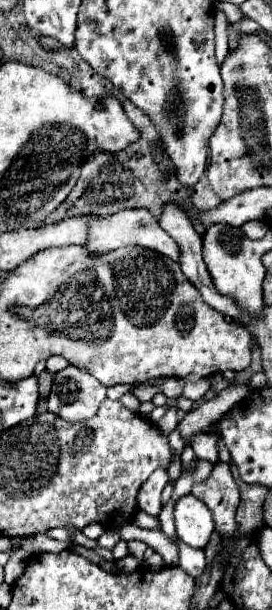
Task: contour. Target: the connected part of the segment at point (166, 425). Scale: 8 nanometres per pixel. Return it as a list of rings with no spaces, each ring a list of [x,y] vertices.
[[[169,399],[169,401],[167,401],[167,413],[165,413],[163,419],[157,423],[159,429],[161,429],[165,435],[169,435],[169,431],[177,427],[177,423],[179,423],[179,421],[177,421],[177,411],[179,411],[177,401],[175,401],[175,399]]]

